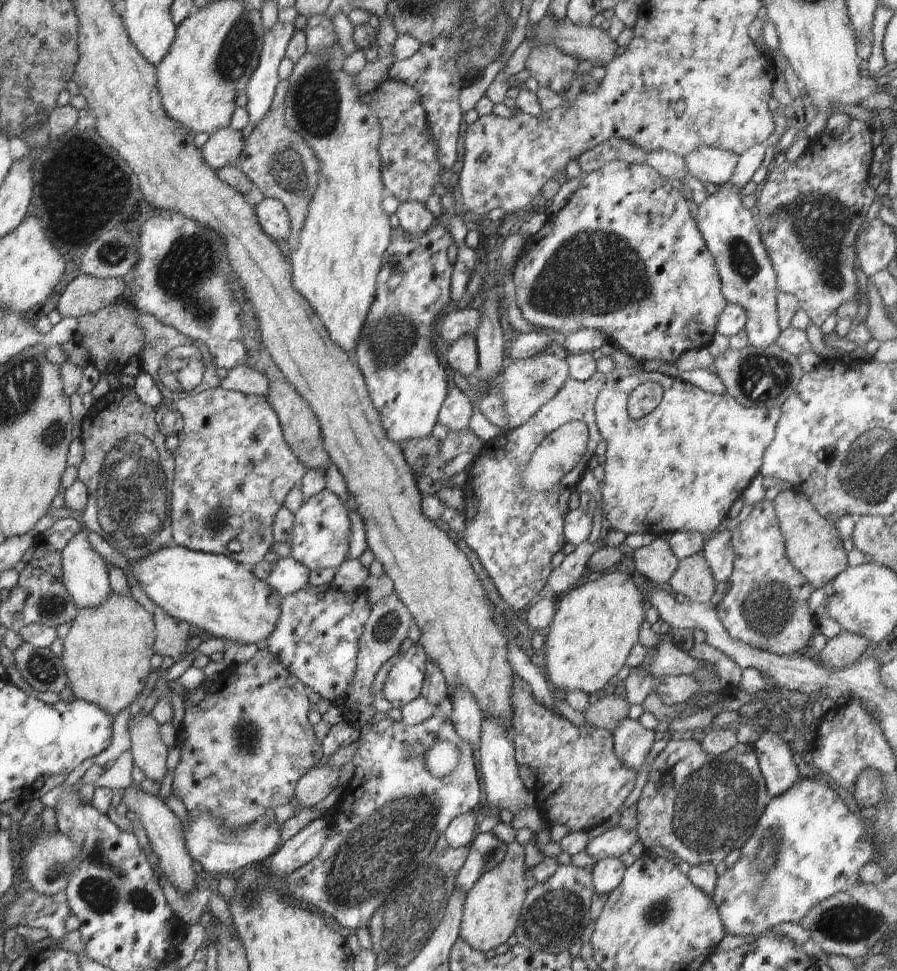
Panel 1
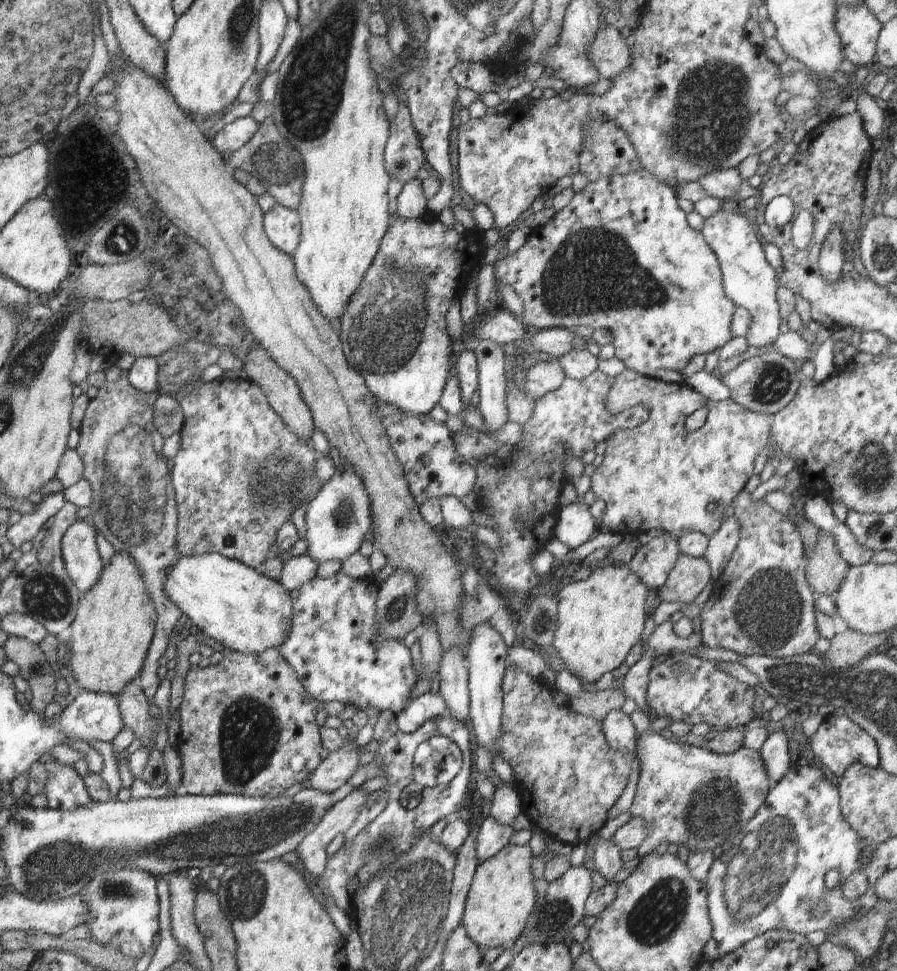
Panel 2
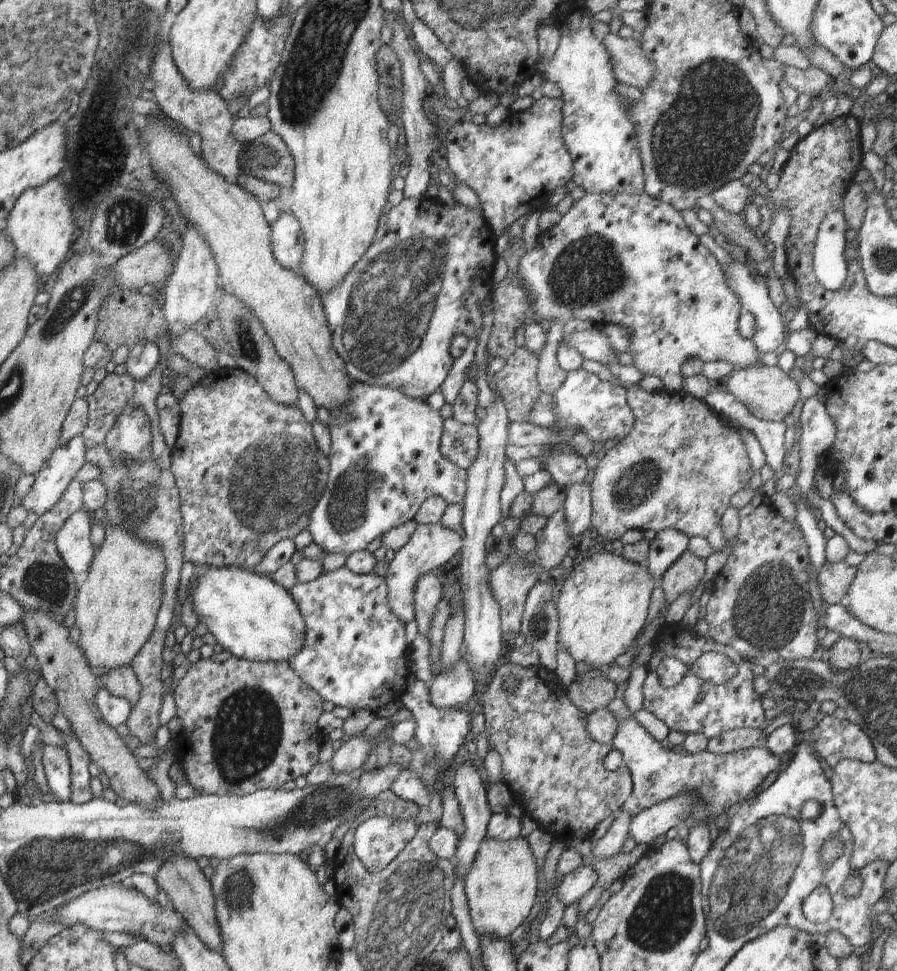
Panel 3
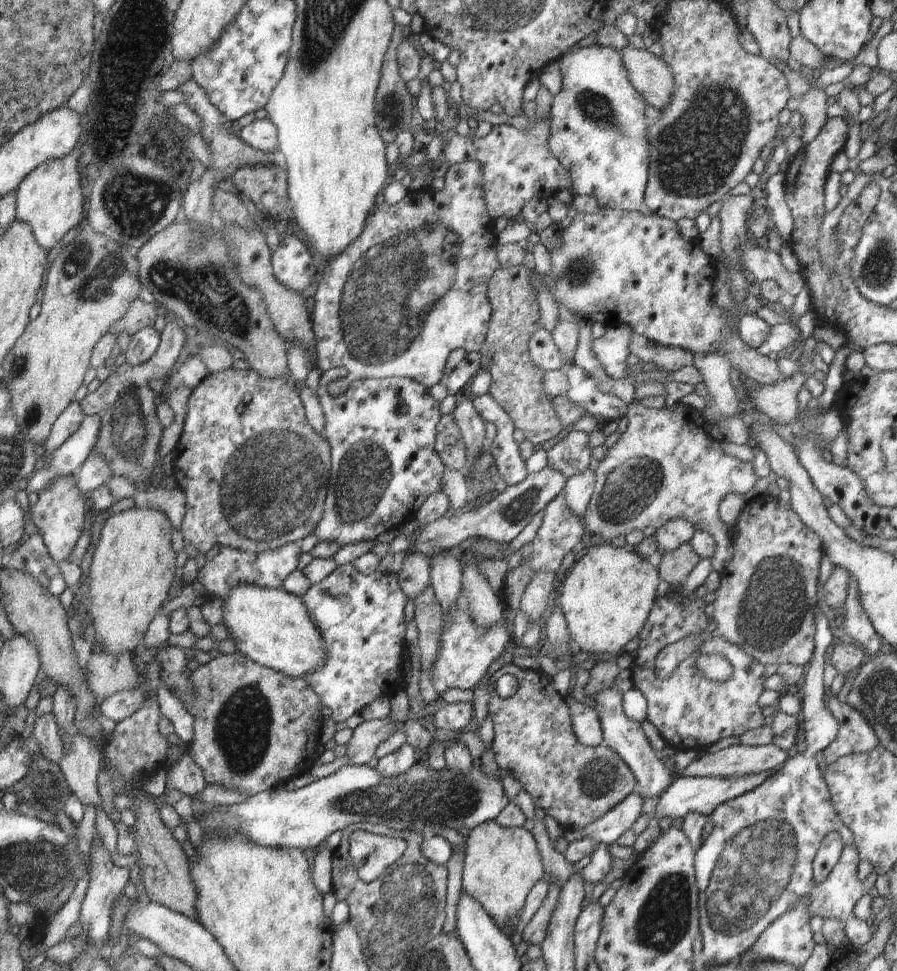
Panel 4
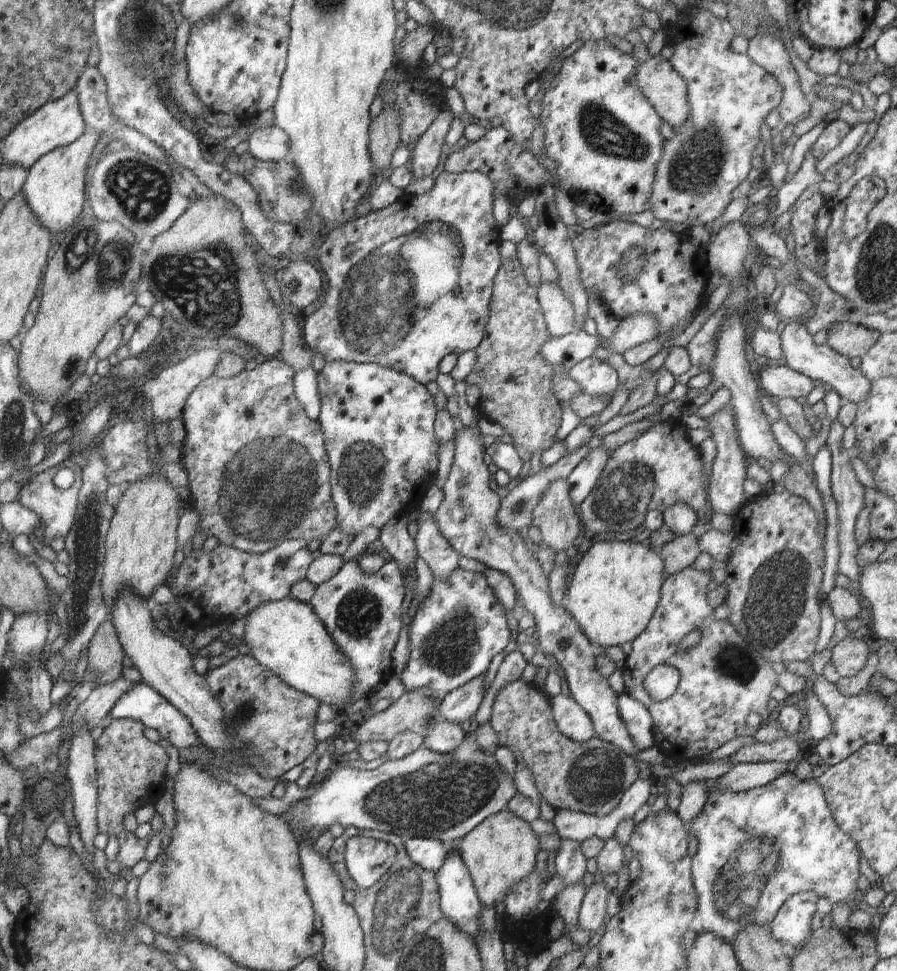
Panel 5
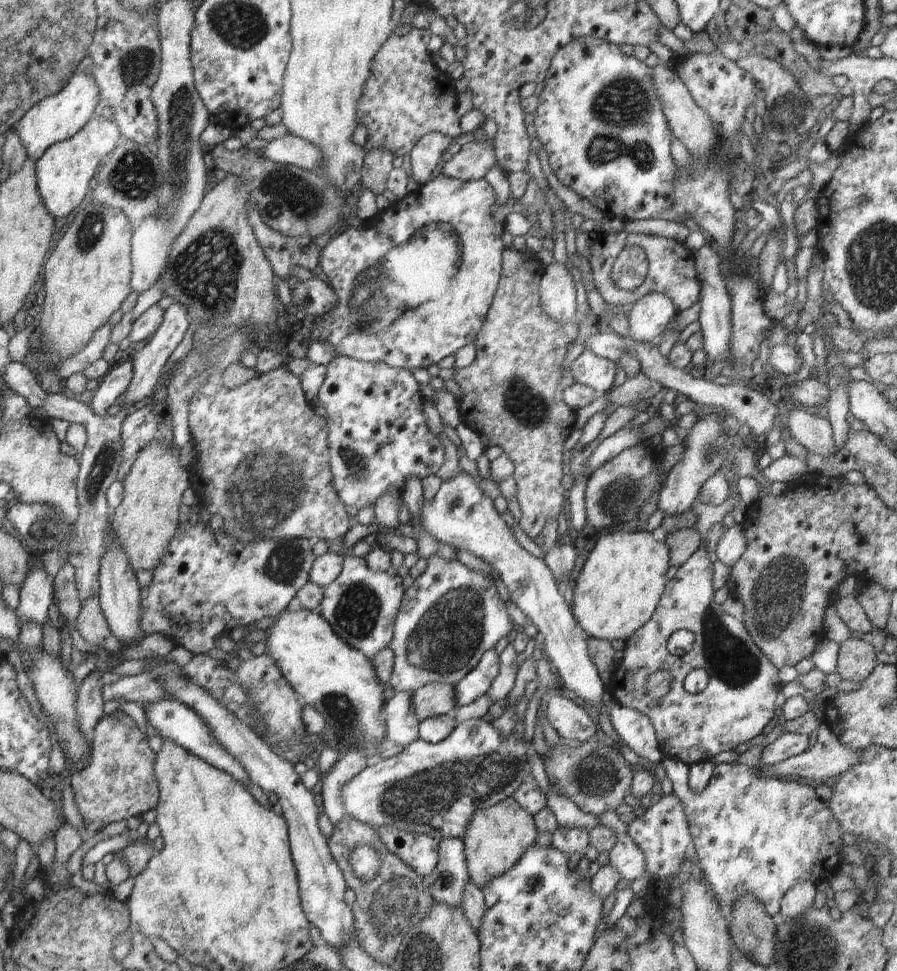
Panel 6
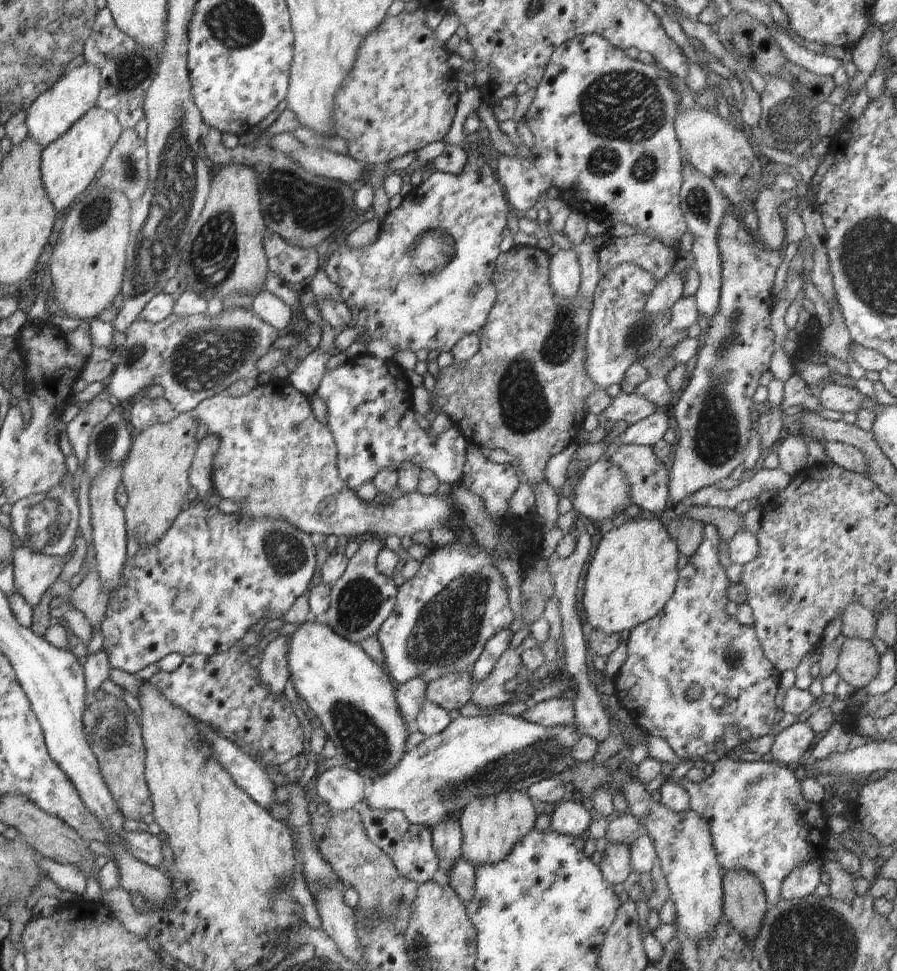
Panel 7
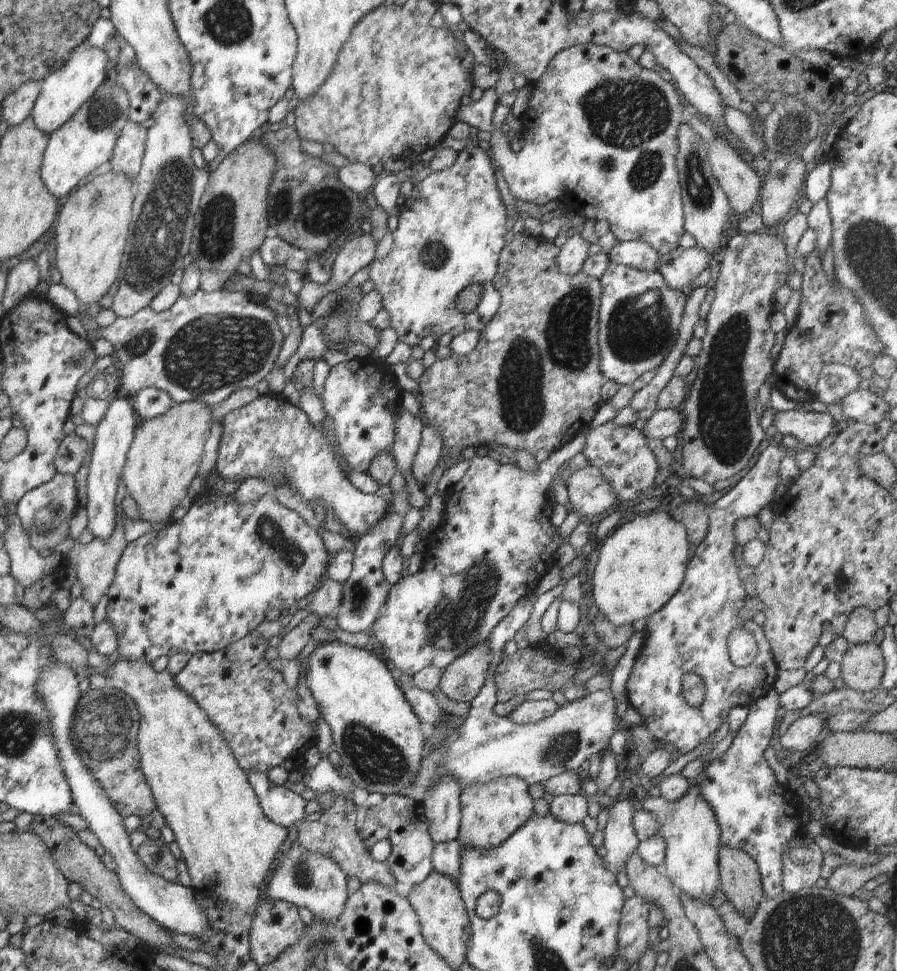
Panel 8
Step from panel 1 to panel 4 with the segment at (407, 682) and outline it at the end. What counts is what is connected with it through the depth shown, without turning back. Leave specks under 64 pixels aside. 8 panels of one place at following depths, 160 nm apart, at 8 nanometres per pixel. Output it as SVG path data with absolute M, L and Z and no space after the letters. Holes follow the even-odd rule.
M352 563L340 565L322 582L311 584L310 588L300 596L300 600L312 624L322 636L326 654L322 668L318 668L316 672L308 672L304 680L316 692L322 705L332 710L330 719L334 723L345 722L380 696L388 696L391 699L397 692L407 688L402 674L402 664L408 656L405 640L407 624L404 615L408 598L402 591L395 574L375 571L366 575L360 573Z

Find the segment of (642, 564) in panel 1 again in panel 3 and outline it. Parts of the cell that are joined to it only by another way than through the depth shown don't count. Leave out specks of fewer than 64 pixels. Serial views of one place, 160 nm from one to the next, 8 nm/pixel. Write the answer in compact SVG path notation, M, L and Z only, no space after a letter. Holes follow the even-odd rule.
M675 528L662 529L650 540L649 555L645 564L656 582L675 560L689 548L689 537Z

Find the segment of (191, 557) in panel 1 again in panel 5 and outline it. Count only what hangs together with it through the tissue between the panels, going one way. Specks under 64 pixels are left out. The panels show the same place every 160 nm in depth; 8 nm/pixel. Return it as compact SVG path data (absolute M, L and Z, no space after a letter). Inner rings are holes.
M289 596L254 608L245 619L243 641L250 648L249 655L259 664L292 688L320 700L336 712L338 706L349 706L354 670L308 603Z

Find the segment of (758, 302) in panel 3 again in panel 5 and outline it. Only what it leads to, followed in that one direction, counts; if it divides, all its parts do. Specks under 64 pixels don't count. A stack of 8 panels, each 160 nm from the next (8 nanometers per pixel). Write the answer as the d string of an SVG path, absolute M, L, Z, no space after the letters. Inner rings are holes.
M792 322L792 324L782 325L779 330L782 361L792 370L808 376L812 381L821 380L835 392L838 392L842 399L858 405L862 400L868 398L870 381L868 381L859 369L852 368L850 359L837 354L827 344L818 346L813 340L813 336L806 330L804 323Z

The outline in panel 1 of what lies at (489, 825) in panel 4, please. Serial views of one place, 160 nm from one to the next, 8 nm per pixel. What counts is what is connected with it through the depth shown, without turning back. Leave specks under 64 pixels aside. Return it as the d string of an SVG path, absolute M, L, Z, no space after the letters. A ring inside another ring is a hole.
M518 841L507 845L505 857L500 864L480 876L467 892L459 933L474 950L486 953L504 942L513 941L514 930L529 891L524 876L524 857L524 847Z

